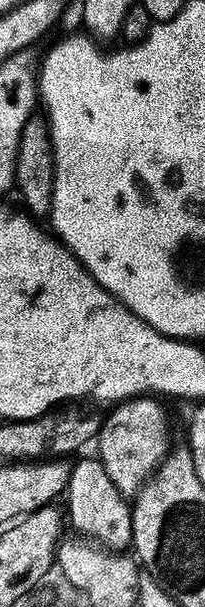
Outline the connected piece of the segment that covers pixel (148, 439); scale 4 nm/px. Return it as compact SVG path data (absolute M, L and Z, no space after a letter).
M150 395L119 402L109 416L103 418L96 438L96 455L112 483L125 497L132 497L146 484L158 464L172 448L170 421L161 400Z

